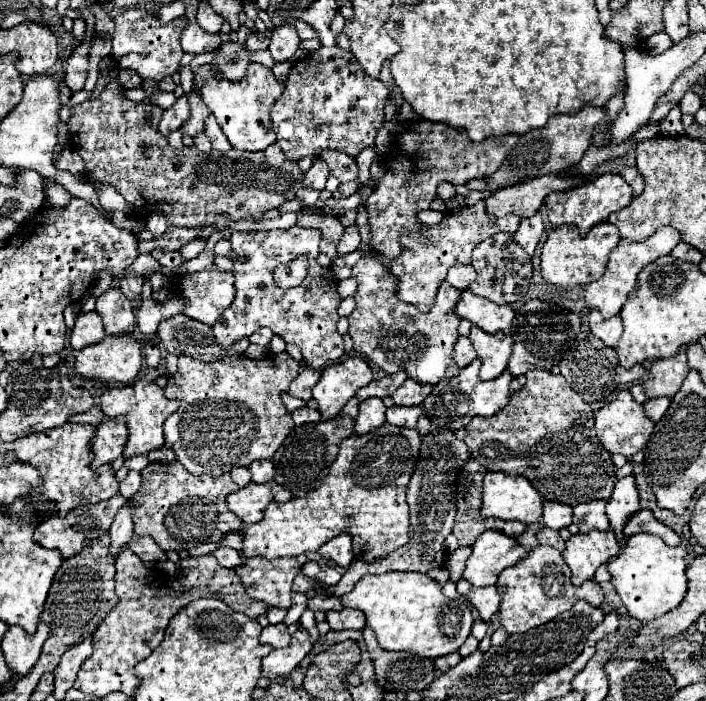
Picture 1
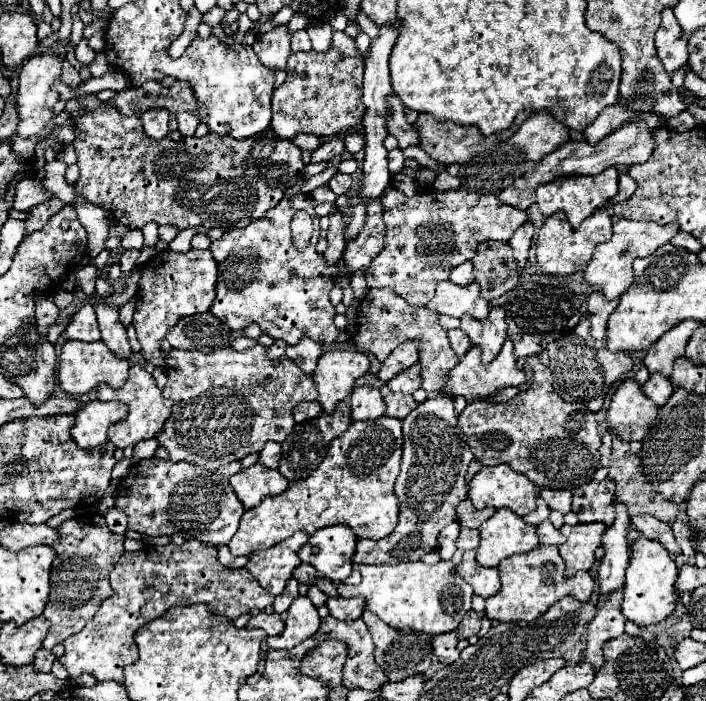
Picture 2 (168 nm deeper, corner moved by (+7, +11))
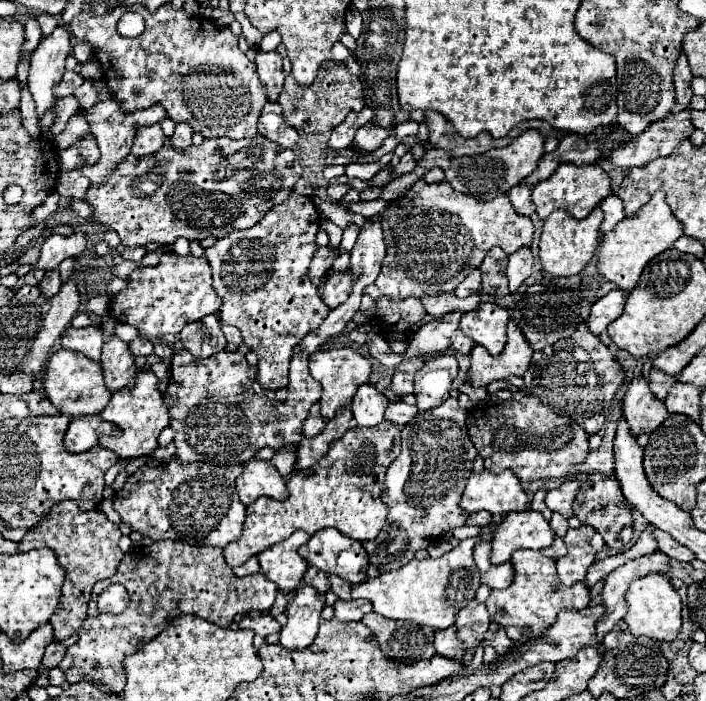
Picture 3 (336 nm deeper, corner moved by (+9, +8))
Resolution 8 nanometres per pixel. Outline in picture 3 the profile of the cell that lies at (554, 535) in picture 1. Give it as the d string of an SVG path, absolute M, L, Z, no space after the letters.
M555 537L555 539L553 539L553 545L547 547L547 549L543 549L541 553L547 555L547 557L553 557L553 559L559 559L559 557L563 557L563 555L567 553L567 549L565 549L563 539L561 539L561 537Z

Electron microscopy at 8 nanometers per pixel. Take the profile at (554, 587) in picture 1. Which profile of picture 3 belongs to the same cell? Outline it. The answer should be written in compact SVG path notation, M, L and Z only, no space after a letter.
M519 549L513 553L511 563L515 569L513 583L503 591L491 591L485 605L491 615L491 621L503 625L507 635L513 641L525 641L525 639L541 635L541 631L545 631L545 627L555 623L557 613L561 609L579 611L589 605L589 601L591 601L589 589L585 587L583 581L579 581L571 587L561 585L557 571L555 571L555 559L549 559L539 551Z

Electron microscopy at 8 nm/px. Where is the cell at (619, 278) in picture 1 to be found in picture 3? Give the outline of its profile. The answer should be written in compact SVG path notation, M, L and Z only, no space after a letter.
M655 193L651 197L651 201L631 219L623 219L621 223L617 223L617 227L609 233L605 233L599 249L597 249L597 269L599 273L615 283L625 295L633 291L643 267L659 253L663 253L665 249L671 249L673 243L683 235L683 227L677 221L677 217L673 215L673 211L669 209L665 195L663 193Z

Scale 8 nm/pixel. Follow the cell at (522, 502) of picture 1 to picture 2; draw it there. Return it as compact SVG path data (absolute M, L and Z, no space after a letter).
M497 464L497 466L483 466L469 482L469 500L477 510L483 510L485 506L493 508L511 508L519 516L527 516L535 510L537 500L537 488L523 476L517 474L509 464Z

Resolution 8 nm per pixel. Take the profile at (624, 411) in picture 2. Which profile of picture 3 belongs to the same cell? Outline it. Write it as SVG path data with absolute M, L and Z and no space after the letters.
M635 377L627 385L627 393L623 397L623 417L635 437L655 431L667 419L667 409L649 391L647 377Z

